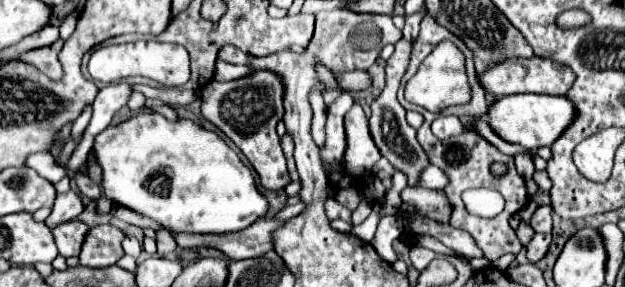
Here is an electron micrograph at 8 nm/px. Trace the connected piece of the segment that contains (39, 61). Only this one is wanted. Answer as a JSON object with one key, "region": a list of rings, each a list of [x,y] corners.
{"region":[[[59,39],[59,41],[55,41],[53,45],[49,45],[49,47],[41,47],[41,49],[33,49],[33,51],[29,51],[29,53],[25,53],[21,59],[23,61],[27,61],[27,63],[31,63],[31,65],[35,65],[41,73],[45,73],[49,79],[53,79],[53,81],[59,81],[61,77],[63,77],[63,67],[61,67],[61,63],[59,63],[59,59],[57,59],[57,53],[61,51],[61,47],[63,47],[63,39]]]}

